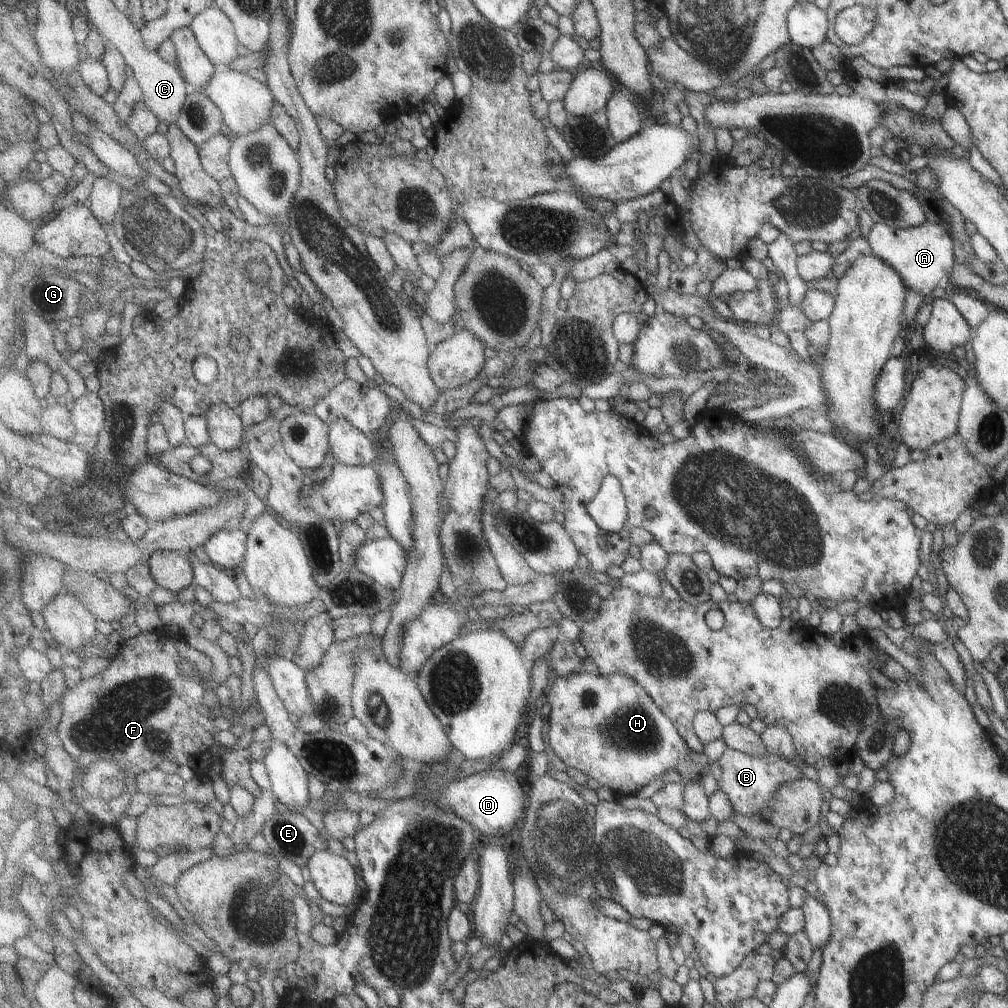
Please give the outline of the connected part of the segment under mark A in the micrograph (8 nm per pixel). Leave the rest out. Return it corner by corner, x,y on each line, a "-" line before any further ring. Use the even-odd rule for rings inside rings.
926,220
919,226
900,230
876,223
868,233
867,240
872,246
872,254
900,276
906,290
912,290
926,299
936,285
943,284
947,279
955,262
950,234
944,227
931,221

